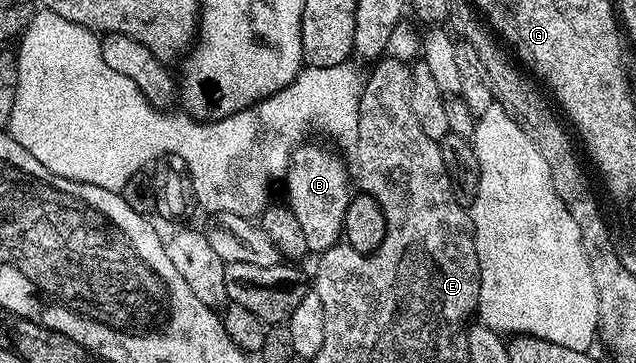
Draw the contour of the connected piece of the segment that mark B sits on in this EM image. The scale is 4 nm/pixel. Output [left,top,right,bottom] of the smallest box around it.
[283,145,351,252]

